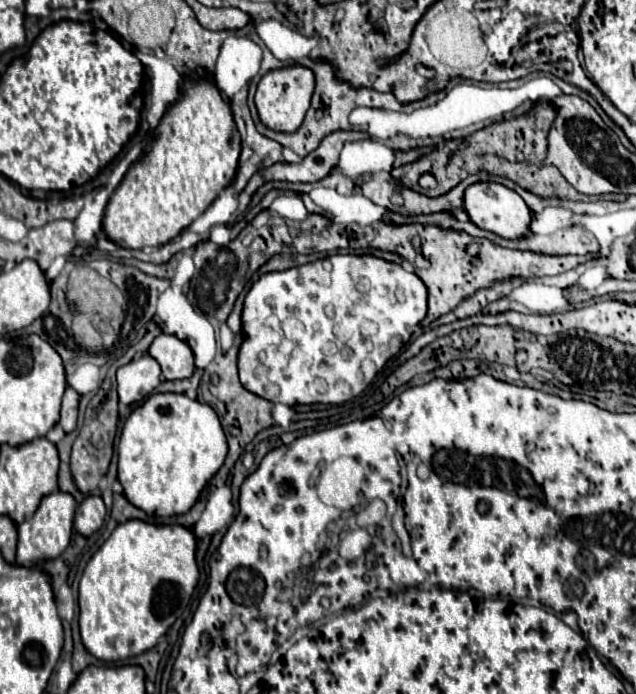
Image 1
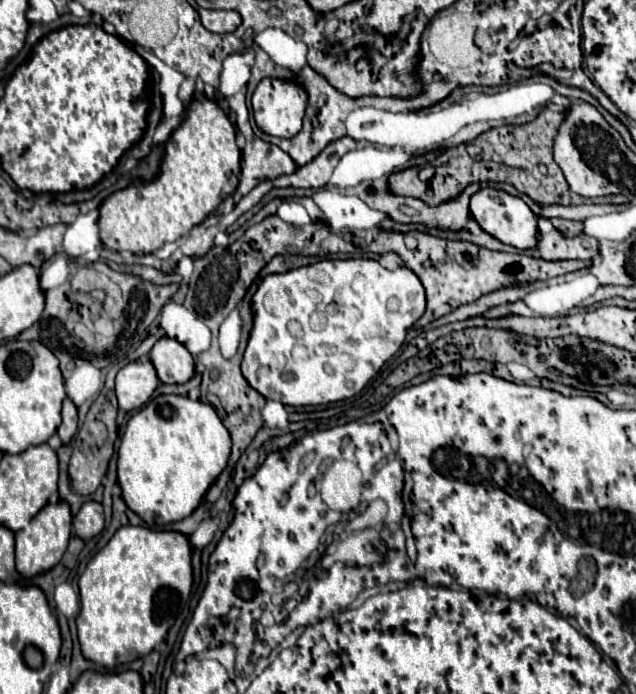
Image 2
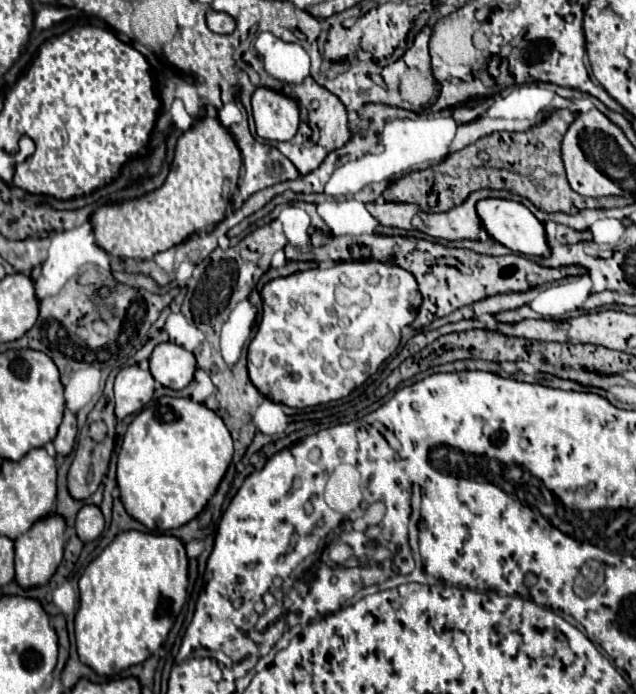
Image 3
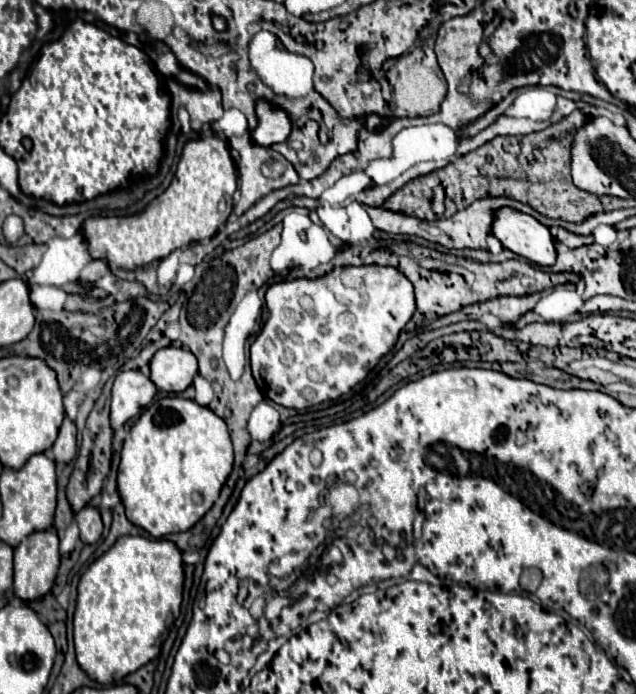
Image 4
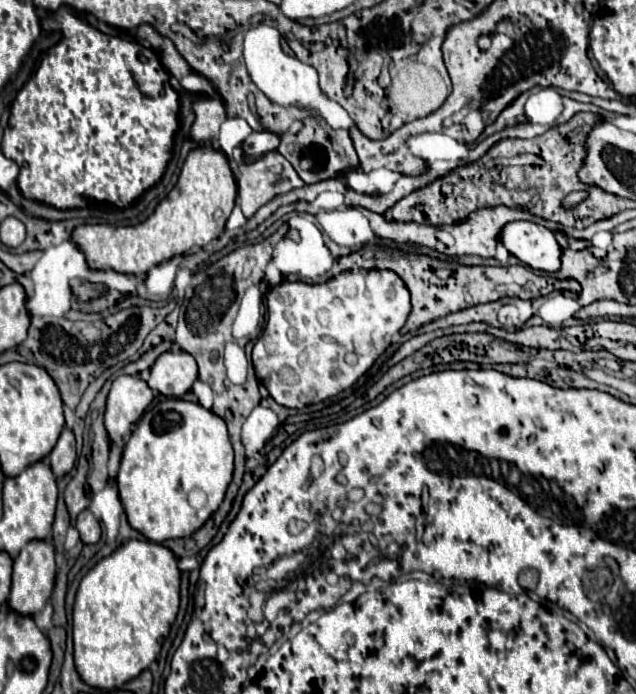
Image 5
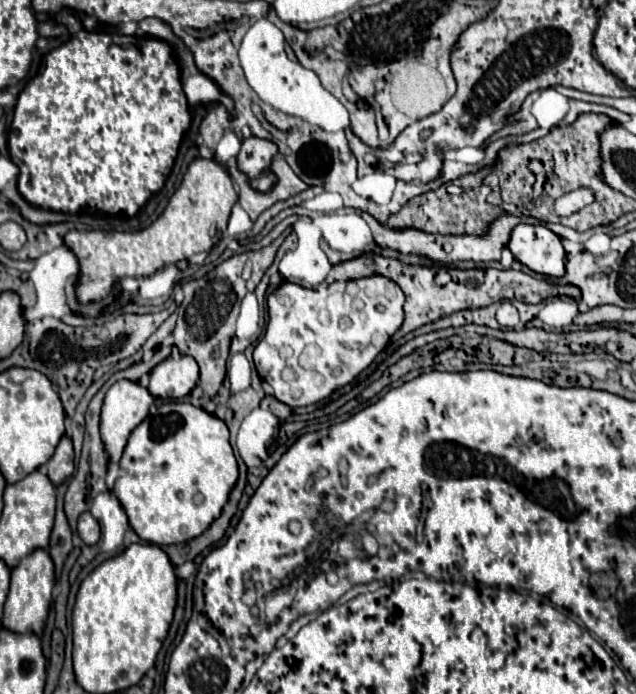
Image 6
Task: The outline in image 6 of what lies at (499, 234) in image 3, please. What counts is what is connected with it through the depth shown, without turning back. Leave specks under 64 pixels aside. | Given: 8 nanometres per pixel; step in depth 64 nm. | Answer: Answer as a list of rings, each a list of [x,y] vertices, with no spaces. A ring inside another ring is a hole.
[[[518,224],[512,230],[508,248],[532,272],[554,278],[564,276],[566,250],[560,238],[544,224]]]

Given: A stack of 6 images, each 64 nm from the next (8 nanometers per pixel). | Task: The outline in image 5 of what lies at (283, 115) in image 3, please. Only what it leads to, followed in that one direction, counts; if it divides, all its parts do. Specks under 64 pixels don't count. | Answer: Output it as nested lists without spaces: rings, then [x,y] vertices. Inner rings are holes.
[[[252,132],[244,140],[244,152],[248,156],[262,156],[264,152],[278,148],[278,136],[274,132]]]

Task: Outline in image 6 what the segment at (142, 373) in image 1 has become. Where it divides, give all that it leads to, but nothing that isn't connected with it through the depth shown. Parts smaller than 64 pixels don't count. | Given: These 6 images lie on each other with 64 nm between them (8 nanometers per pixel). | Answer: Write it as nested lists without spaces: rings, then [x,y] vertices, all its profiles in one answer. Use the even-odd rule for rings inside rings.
[[[118,380],[110,386],[110,390],[106,392],[104,398],[104,406],[102,406],[102,422],[100,422],[100,432],[102,432],[102,440],[106,446],[106,454],[110,460],[120,460],[122,450],[126,446],[126,440],[130,436],[130,432],[148,416],[150,404],[154,402],[154,396],[148,392],[148,388],[140,386],[138,382],[132,380]]]

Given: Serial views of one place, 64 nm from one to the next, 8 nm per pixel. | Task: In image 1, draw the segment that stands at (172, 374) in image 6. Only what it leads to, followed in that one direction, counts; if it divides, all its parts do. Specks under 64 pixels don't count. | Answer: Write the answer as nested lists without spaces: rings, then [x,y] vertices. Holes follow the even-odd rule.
[[[158,334],[148,350],[148,354],[160,364],[162,376],[166,380],[182,380],[194,372],[194,354],[190,346],[172,334]]]

